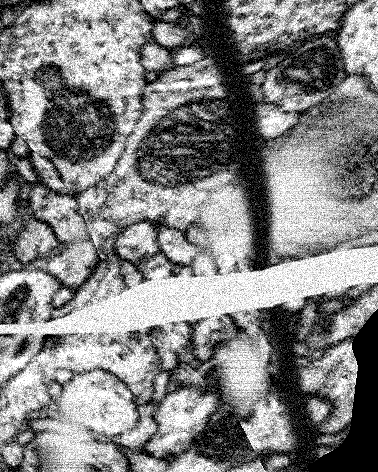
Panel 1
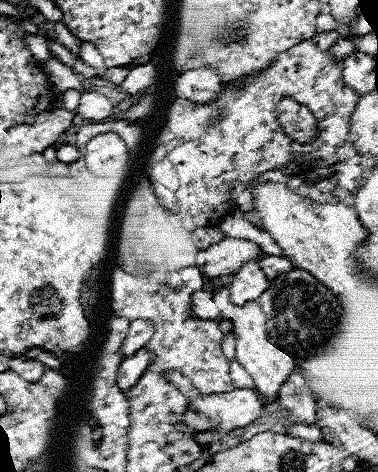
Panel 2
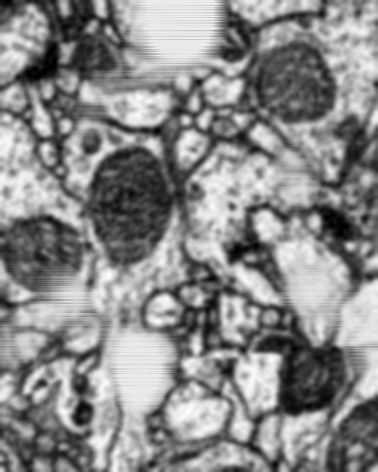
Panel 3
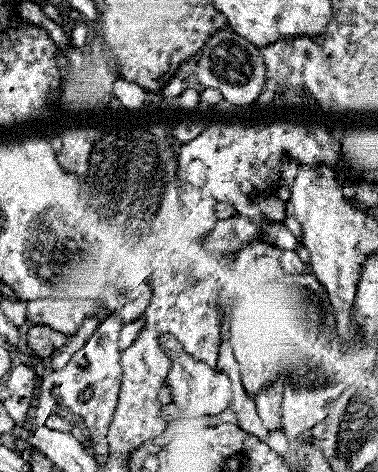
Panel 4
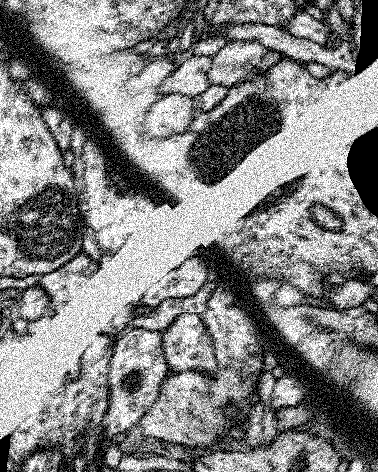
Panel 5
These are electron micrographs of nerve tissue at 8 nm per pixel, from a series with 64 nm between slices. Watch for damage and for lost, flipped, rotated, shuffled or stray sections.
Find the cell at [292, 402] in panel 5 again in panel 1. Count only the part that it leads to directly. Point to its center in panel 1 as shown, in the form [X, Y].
[100, 403]

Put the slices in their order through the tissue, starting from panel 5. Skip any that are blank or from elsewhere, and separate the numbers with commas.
5, 2, 4, 3, 1

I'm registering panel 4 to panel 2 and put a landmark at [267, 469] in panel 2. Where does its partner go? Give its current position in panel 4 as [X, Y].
[220, 458]

